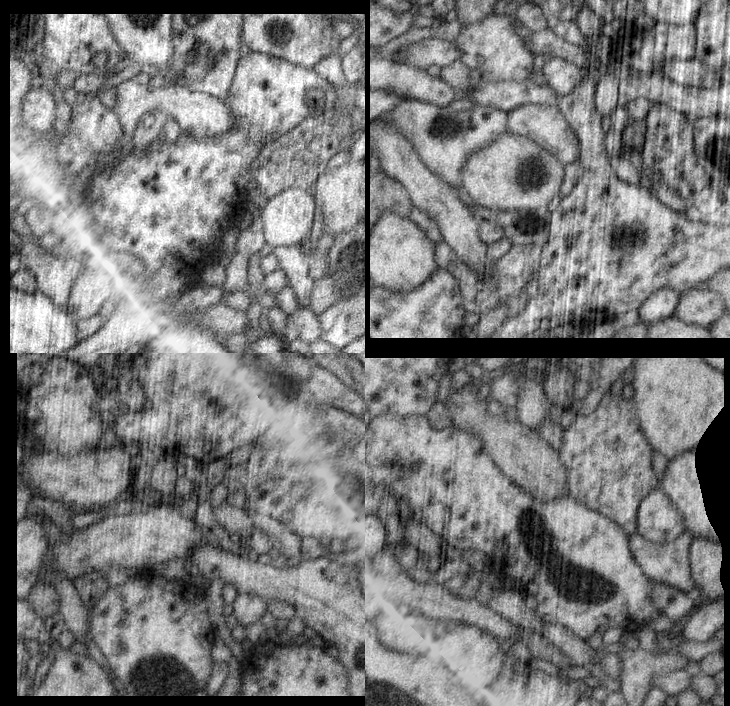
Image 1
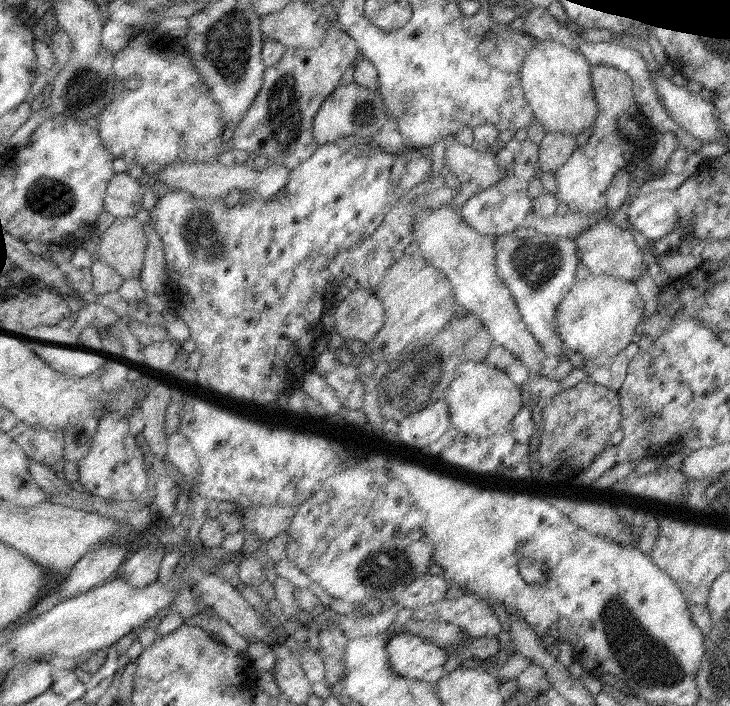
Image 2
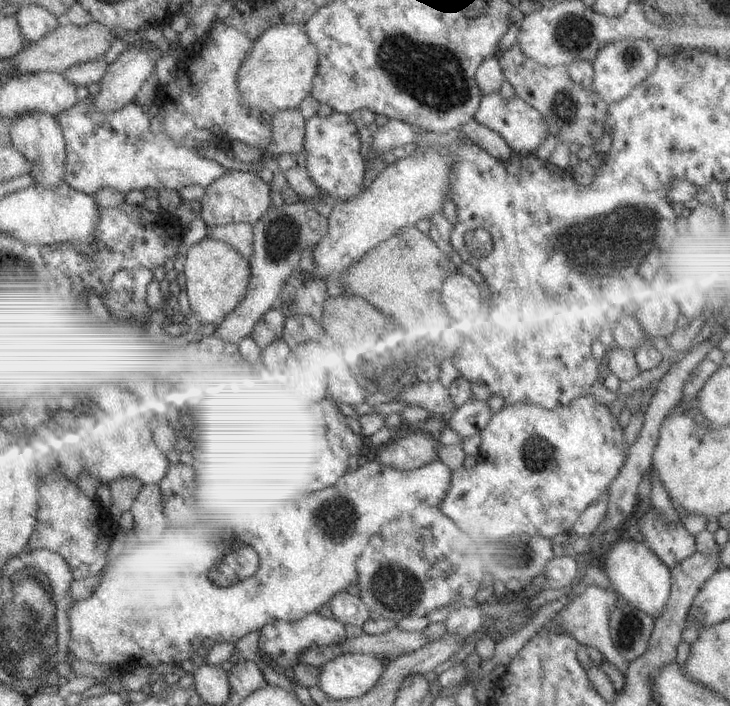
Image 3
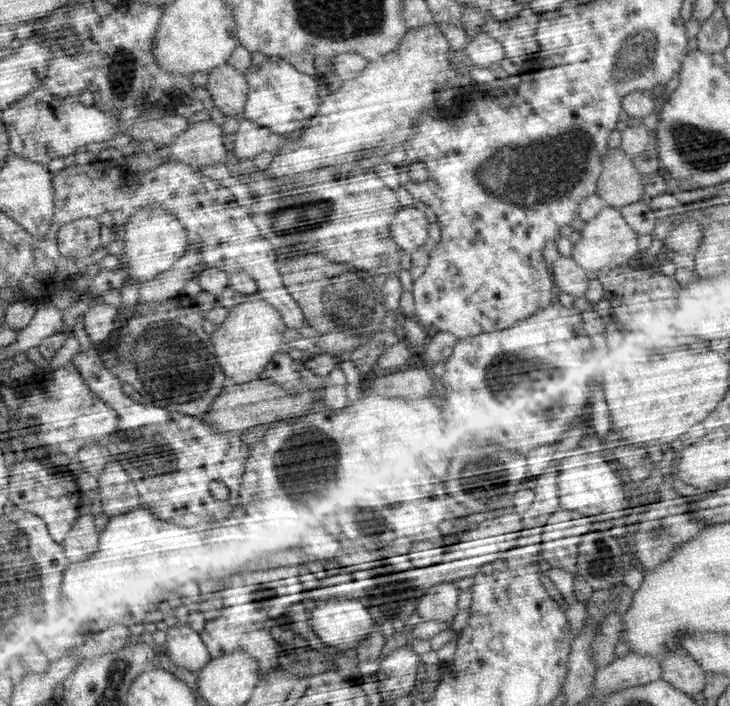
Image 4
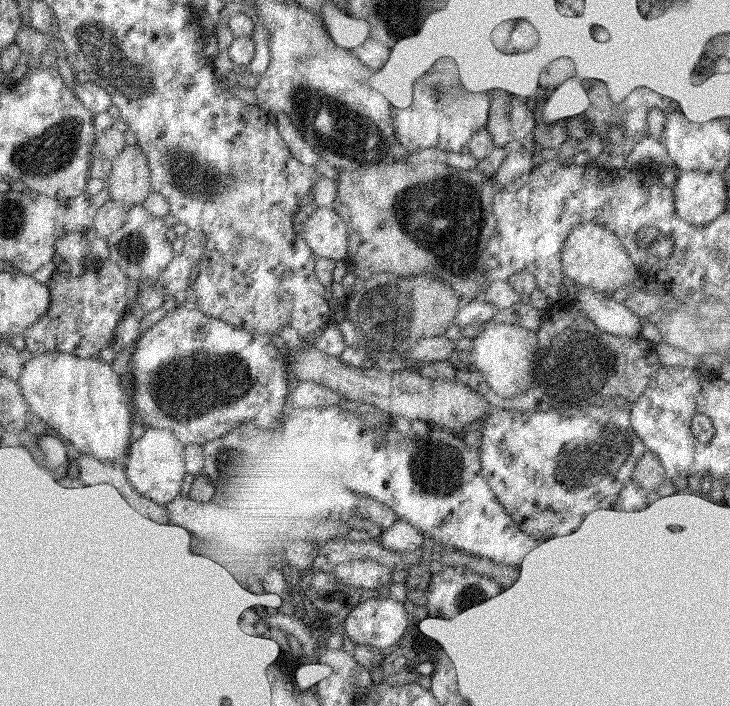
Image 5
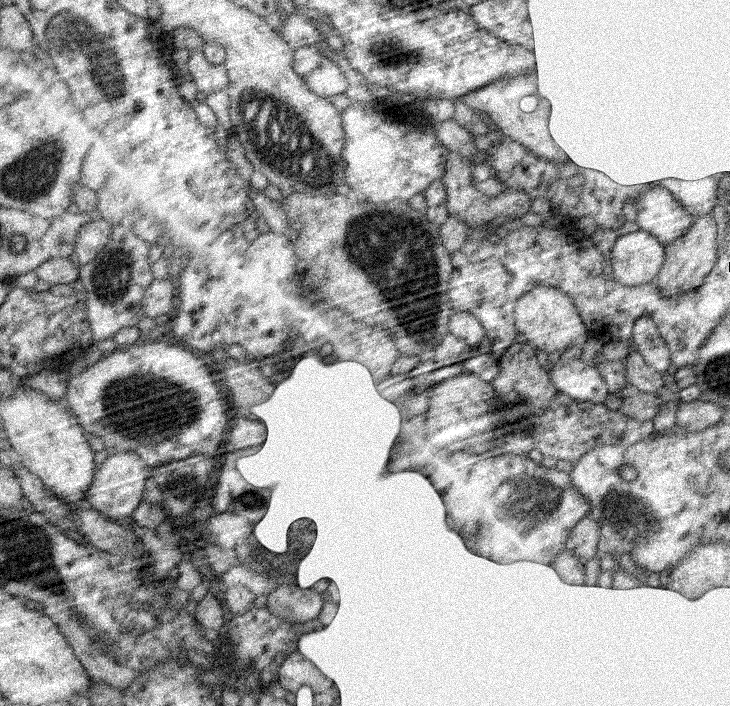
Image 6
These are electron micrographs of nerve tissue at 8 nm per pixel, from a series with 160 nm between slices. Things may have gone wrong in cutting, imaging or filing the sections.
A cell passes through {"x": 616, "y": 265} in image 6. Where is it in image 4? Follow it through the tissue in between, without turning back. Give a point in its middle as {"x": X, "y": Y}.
{"x": 24, "y": 190}

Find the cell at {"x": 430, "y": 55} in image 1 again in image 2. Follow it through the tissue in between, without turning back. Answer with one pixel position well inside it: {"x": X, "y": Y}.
{"x": 475, "y": 172}

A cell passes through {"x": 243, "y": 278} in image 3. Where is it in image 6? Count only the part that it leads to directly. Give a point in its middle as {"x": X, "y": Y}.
{"x": 549, "y": 318}

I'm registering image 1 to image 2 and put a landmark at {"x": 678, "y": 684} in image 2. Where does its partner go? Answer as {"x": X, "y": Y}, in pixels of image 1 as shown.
{"x": 605, "y": 600}

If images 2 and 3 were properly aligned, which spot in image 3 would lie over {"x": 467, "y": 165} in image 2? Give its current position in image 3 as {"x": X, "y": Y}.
{"x": 373, "y": 143}

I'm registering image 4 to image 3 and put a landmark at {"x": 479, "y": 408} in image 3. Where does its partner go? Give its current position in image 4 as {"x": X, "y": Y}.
{"x": 447, "y": 337}

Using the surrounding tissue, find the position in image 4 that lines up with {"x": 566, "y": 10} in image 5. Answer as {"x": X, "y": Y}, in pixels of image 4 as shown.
{"x": 170, "y": 7}

